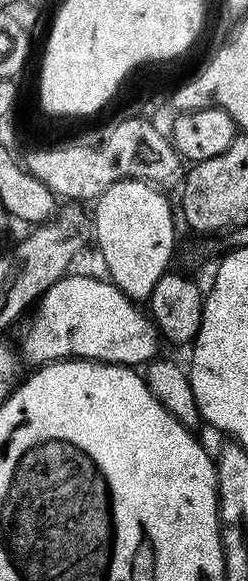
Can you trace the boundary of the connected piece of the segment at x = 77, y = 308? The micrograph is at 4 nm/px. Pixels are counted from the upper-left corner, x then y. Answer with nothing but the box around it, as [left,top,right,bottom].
[20,273,160,367]

